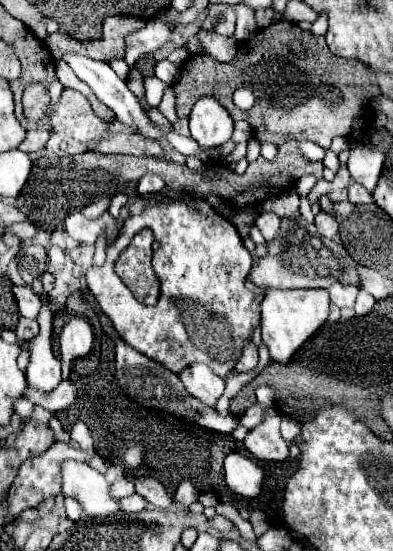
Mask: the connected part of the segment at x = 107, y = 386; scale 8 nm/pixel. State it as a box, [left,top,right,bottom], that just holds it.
[56,328,298,514]

